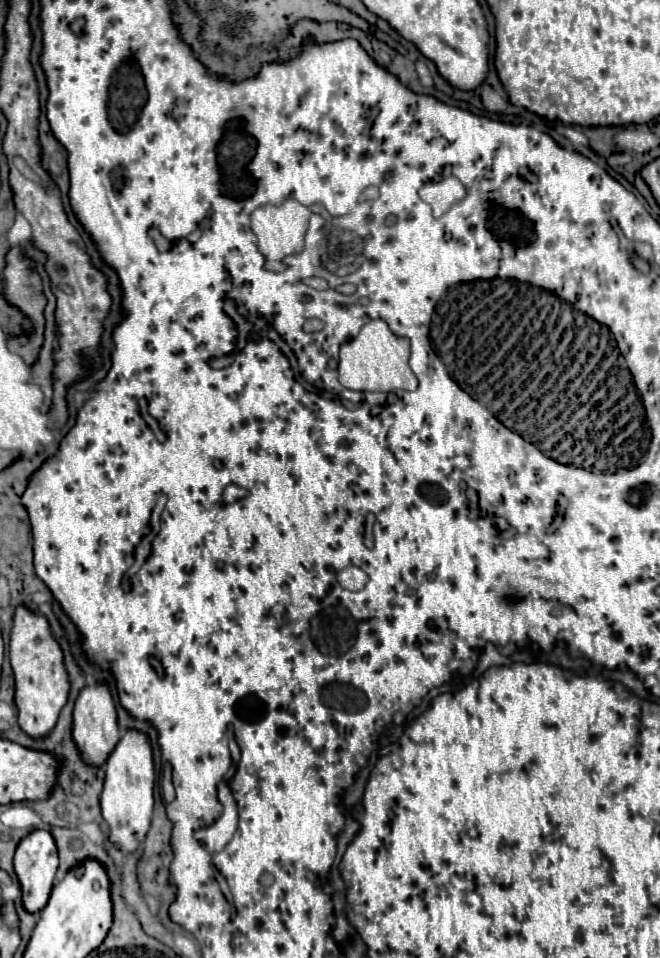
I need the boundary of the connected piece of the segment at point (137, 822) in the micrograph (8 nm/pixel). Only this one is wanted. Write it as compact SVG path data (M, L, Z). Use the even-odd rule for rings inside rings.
M127 731L105 763L105 785L101 791L101 815L109 825L109 841L123 853L135 853L151 825L153 815L153 755L147 737L139 731Z

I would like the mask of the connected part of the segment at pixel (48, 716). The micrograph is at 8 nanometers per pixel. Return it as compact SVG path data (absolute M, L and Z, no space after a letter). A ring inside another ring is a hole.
M23 605L15 609L9 659L15 675L15 707L17 707L19 727L31 739L43 739L53 731L57 715L61 707L67 703L69 679L63 667L63 653L51 635L47 619L31 613Z

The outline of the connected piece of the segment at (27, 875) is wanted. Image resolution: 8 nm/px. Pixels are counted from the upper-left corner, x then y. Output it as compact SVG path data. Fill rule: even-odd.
M35 829L19 843L17 853L15 853L15 873L19 879L21 891L23 891L23 907L27 913L39 913L47 905L51 887L53 887L53 879L57 873L57 865L59 865L57 847L49 831Z

